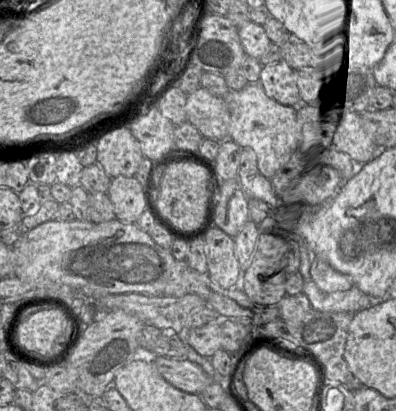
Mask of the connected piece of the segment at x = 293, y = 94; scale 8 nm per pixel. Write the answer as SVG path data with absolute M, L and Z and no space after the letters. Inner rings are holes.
M283 59L263 65L259 83L269 97L281 104L297 107L301 103L295 70Z

